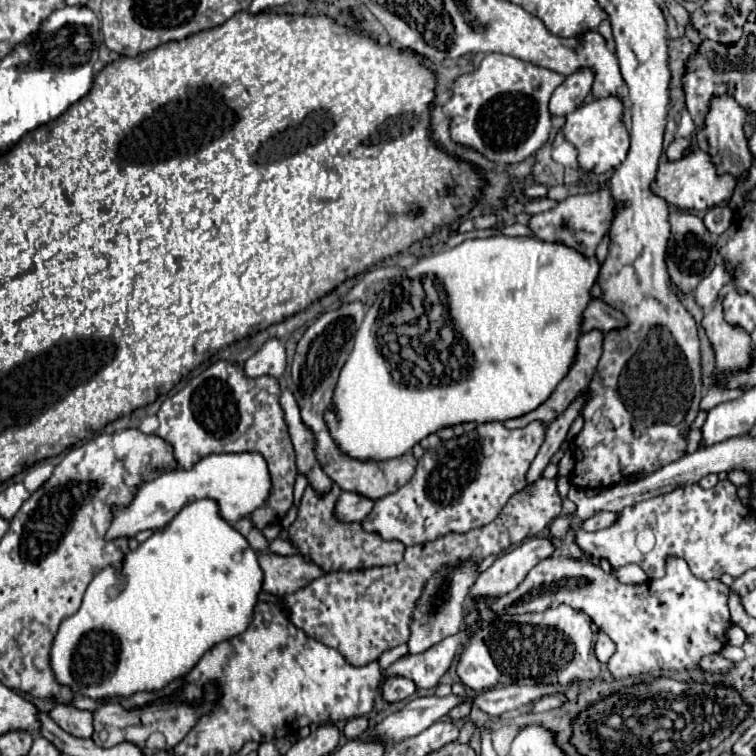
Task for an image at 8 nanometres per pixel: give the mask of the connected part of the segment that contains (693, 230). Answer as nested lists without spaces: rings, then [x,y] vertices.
[[[674,210],[674,212],[670,212],[670,226],[672,226],[672,236],[668,242],[668,256],[666,256],[670,282],[680,292],[690,294],[696,290],[700,280],[714,270],[716,260],[720,258],[720,252],[718,252],[714,236],[708,232],[702,218],[690,214],[690,212],[684,212],[684,210]]]

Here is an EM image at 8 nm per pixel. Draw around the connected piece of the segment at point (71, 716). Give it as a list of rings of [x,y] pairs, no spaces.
[[[56,704],[50,712],[52,720],[68,734],[76,736],[76,738],[92,738],[94,730],[92,730],[92,714],[84,712],[84,710],[76,710],[72,706],[64,706],[64,704]]]

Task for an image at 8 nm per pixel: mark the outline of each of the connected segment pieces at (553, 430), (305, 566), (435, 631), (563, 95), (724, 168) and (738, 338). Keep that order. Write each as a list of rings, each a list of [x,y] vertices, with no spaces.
[[[580,394],[580,400],[574,400],[568,408],[568,412],[564,412],[564,416],[560,416],[560,420],[554,420],[548,430],[546,430],[546,440],[544,444],[540,446],[540,452],[538,456],[534,458],[530,470],[528,470],[528,476],[526,476],[526,484],[534,484],[542,478],[542,472],[544,468],[550,464],[550,458],[562,448],[564,440],[566,440],[566,434],[568,434],[568,428],[570,424],[574,422],[574,418],[578,416],[578,410],[580,406],[584,406],[586,402],[586,396]]]
[[[262,552],[258,556],[260,568],[264,572],[262,590],[272,596],[292,594],[304,584],[310,584],[324,572],[314,564],[308,564],[302,556],[272,556],[270,552]]]
[[[472,562],[462,564],[458,570],[442,568],[440,572],[436,572],[436,576],[430,578],[430,582],[424,586],[422,598],[416,604],[412,636],[408,640],[410,654],[426,652],[428,648],[440,644],[444,638],[458,634],[458,630],[462,628],[466,606],[468,606],[468,592],[474,582],[476,582],[476,564]]]
[[[588,66],[566,76],[566,80],[554,90],[550,98],[550,114],[564,116],[564,114],[570,114],[574,108],[578,108],[584,102],[584,98],[590,94],[594,76],[596,76],[596,70]]]
[[[726,84],[724,92],[712,96],[710,106],[708,106],[708,114],[704,118],[704,126],[698,128],[696,140],[698,140],[700,150],[708,152],[712,156],[712,160],[716,160],[716,166],[720,168],[720,172],[744,172],[752,164],[752,154],[748,150],[748,142],[742,132],[746,116],[748,116],[748,112],[734,100],[734,86],[732,84]]]
[[[718,298],[716,308],[710,310],[702,320],[702,326],[706,328],[706,334],[716,350],[716,372],[746,368],[752,356],[750,334],[746,334],[742,328],[732,328],[724,320],[720,300],[722,298]]]

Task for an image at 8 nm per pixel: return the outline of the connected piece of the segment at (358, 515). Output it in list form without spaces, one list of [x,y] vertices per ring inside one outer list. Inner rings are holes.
[[[342,492],[334,506],[334,516],[340,522],[362,522],[368,516],[368,512],[372,510],[372,506],[374,506],[374,502],[360,494]]]

